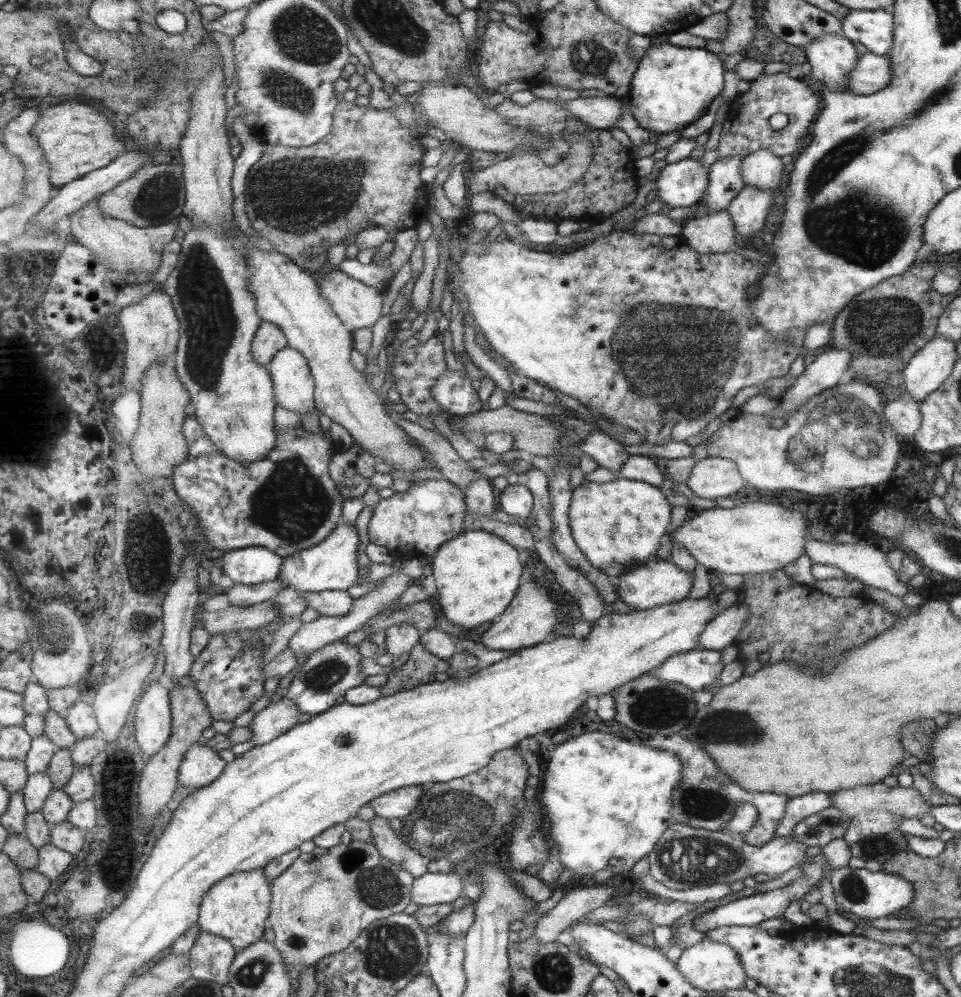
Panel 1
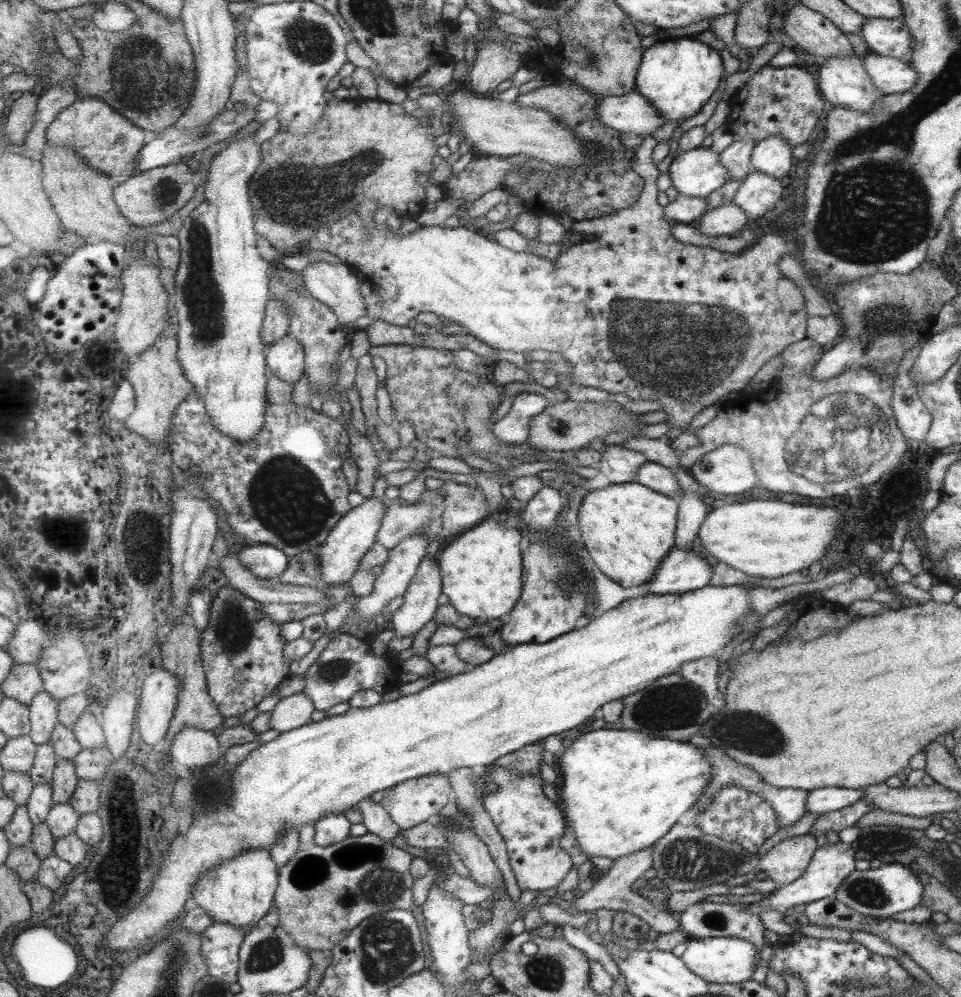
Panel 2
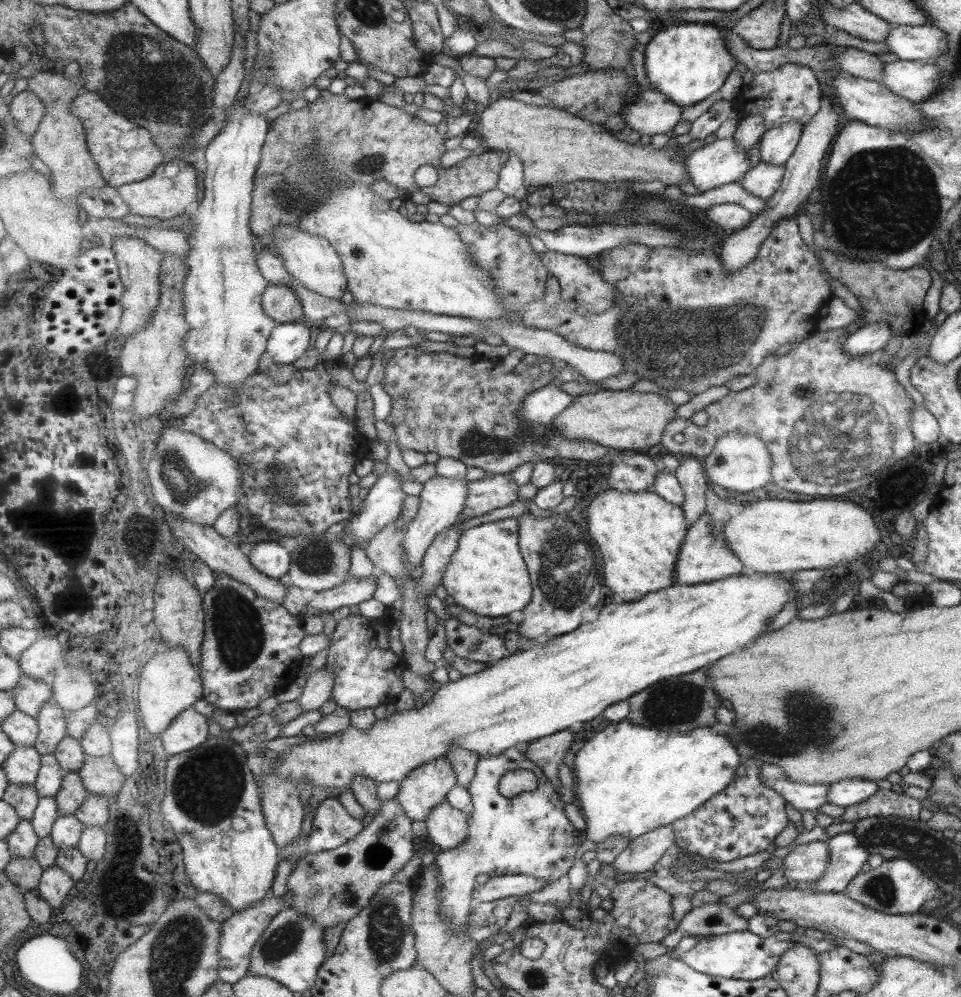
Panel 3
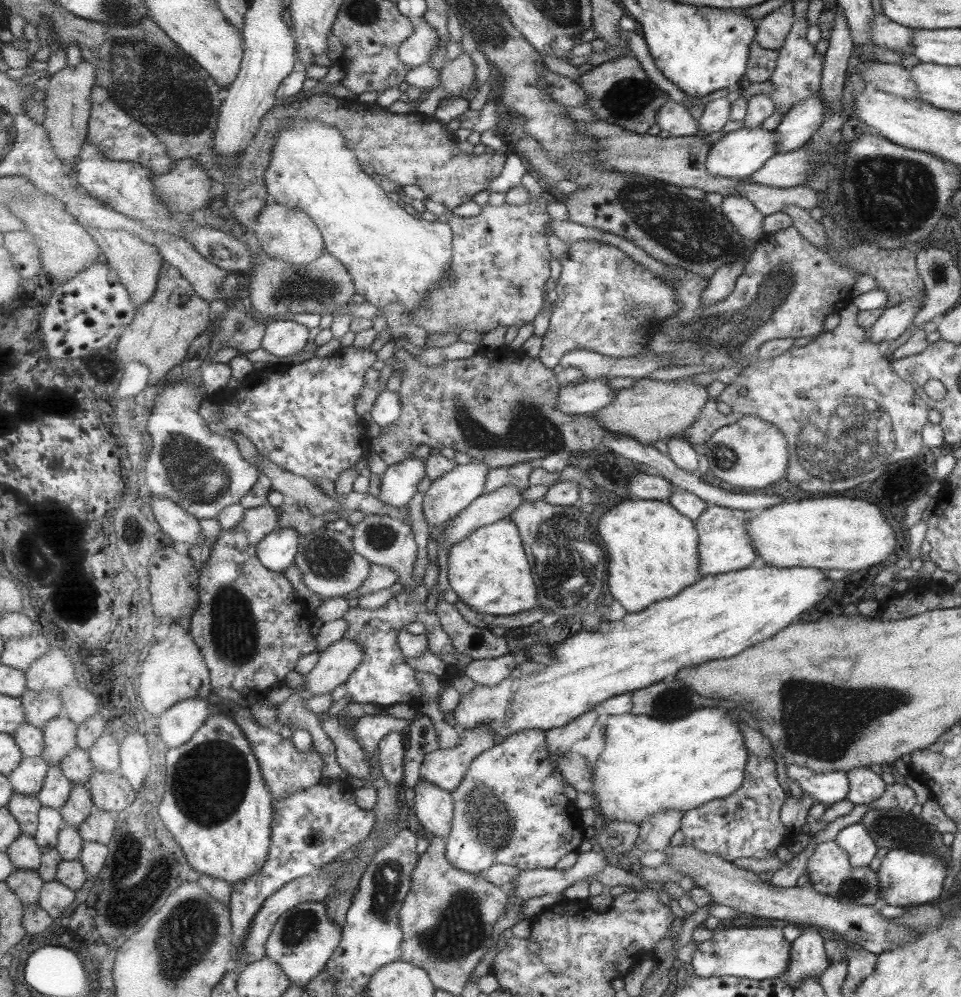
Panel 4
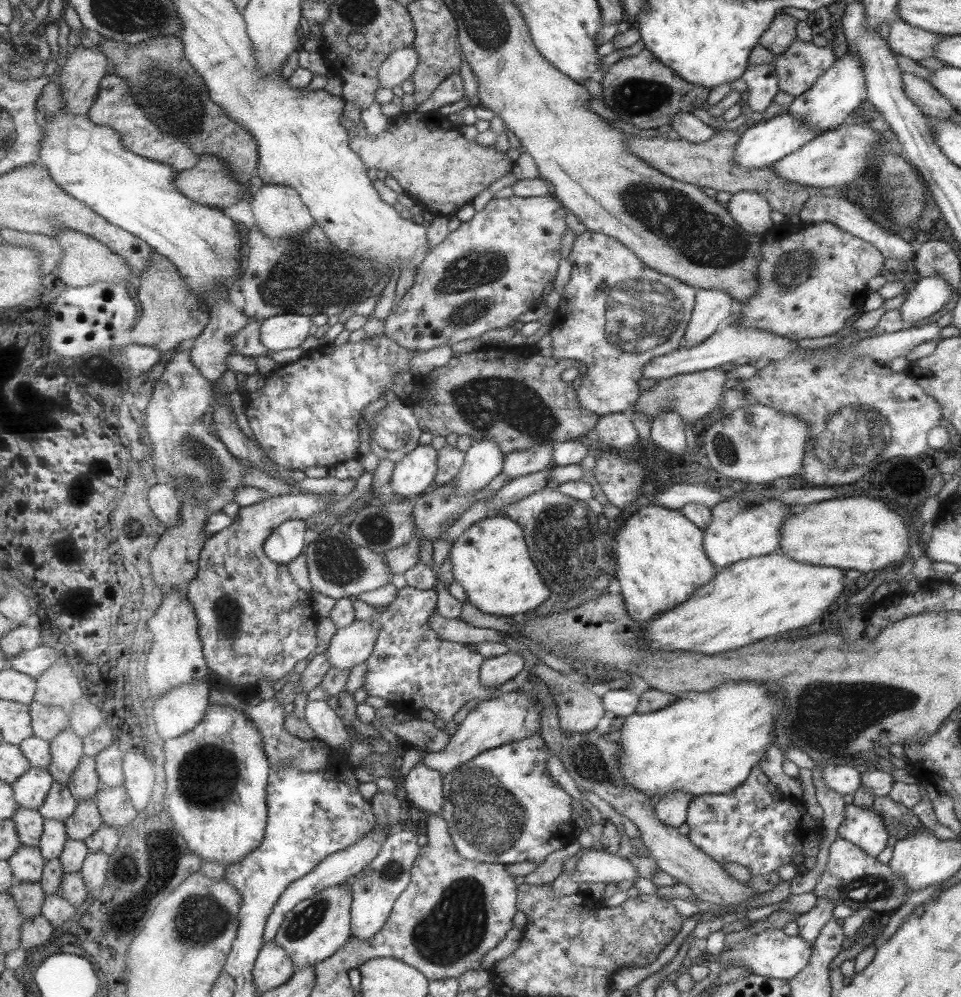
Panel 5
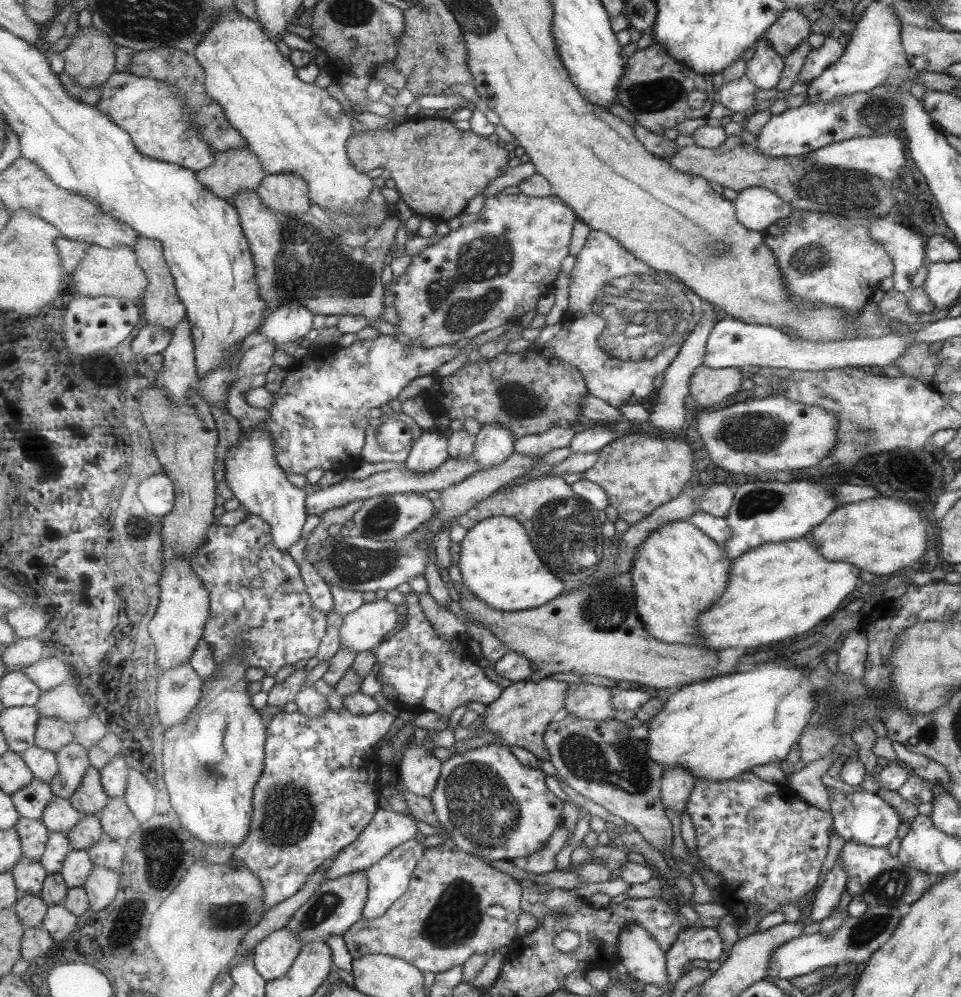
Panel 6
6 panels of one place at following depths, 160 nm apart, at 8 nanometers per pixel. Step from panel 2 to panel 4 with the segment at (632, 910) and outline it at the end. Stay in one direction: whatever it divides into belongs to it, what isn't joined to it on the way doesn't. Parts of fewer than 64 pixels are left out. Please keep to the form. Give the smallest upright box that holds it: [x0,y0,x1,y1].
[635,810,681,856]

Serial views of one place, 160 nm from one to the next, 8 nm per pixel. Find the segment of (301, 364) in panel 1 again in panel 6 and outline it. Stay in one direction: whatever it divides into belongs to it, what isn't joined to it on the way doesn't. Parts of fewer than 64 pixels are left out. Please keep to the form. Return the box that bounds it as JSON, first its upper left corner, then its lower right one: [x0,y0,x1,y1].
[260,301,315,347]

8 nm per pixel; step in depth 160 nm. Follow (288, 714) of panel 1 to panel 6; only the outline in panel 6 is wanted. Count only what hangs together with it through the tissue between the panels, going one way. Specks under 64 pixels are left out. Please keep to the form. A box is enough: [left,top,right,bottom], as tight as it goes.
[341,594,398,653]

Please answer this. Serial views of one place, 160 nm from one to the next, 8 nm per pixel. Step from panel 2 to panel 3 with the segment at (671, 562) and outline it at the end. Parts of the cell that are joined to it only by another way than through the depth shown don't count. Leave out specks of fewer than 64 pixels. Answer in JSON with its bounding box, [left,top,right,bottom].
[674,512,745,586]

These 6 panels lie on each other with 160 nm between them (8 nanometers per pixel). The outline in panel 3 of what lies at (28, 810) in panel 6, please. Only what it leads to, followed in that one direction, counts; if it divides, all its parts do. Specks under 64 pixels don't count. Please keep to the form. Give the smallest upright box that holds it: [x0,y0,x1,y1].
[2,746,42,785]

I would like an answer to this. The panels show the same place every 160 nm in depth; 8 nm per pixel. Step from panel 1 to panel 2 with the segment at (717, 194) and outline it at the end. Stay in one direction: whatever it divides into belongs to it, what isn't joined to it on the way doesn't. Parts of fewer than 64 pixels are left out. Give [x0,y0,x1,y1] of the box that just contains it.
[720,137,756,180]

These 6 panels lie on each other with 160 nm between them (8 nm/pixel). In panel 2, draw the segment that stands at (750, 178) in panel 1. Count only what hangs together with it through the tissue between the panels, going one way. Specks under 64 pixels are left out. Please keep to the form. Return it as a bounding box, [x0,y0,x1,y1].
[750,135,793,181]

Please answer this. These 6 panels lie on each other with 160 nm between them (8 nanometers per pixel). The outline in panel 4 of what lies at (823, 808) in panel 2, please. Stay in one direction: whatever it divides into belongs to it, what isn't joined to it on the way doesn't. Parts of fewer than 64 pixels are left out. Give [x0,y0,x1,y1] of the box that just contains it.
[845,768,886,805]

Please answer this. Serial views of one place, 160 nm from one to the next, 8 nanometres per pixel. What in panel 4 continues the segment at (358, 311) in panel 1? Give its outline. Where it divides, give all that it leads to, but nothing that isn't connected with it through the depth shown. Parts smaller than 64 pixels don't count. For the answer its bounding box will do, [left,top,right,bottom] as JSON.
[253,201,326,267]

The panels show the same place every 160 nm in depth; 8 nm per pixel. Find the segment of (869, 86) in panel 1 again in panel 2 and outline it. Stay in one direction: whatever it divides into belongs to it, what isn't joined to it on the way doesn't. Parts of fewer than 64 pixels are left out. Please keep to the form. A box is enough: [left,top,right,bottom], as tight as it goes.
[863,53,918,95]

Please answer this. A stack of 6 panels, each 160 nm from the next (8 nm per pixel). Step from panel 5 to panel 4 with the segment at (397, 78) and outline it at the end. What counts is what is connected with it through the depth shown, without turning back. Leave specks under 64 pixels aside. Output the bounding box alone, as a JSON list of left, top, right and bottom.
[400,19,438,69]

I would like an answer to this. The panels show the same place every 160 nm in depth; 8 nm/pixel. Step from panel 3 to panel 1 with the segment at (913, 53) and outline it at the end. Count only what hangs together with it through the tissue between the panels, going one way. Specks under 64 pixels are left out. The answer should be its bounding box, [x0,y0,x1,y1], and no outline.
[840,10,893,56]

